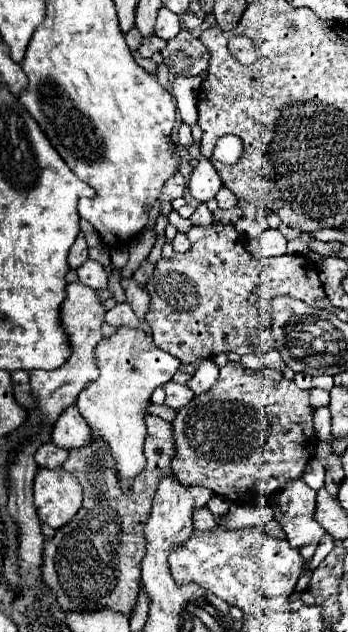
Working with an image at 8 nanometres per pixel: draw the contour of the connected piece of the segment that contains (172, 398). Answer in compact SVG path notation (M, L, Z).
M168 383L166 385L166 405L176 409L176 411L186 407L192 401L192 397L194 397L194 393L186 385L178 385L178 383Z

